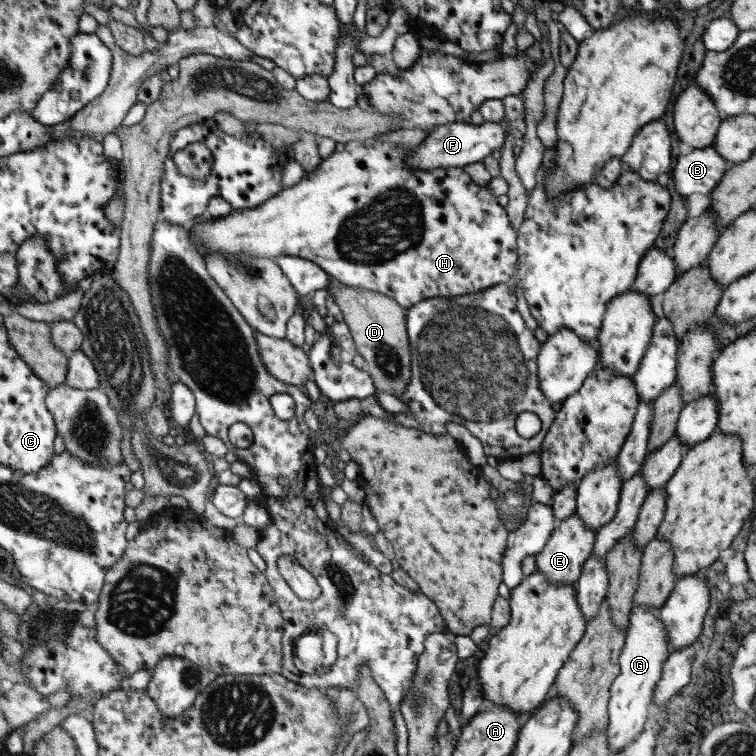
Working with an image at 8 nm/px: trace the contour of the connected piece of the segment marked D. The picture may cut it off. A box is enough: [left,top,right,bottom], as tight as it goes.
[327,279,410,396]

